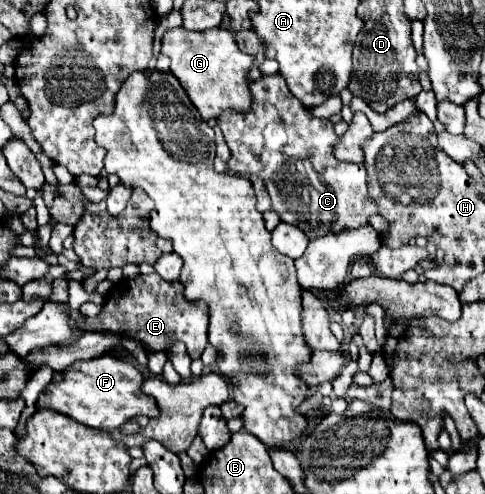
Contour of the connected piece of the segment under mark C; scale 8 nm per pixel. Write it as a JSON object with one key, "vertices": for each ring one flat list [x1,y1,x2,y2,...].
{"vertices":[[280,74,262,76,248,88,252,92,250,110,226,110,218,118,232,150,226,162,228,170,242,176,260,176,270,192,272,208,286,224,300,226,310,240,330,230,340,232,366,224,366,218,376,214,376,204,366,194,366,170,364,164,348,164,332,156,338,138,334,124,312,116,298,98,292,98]]}

